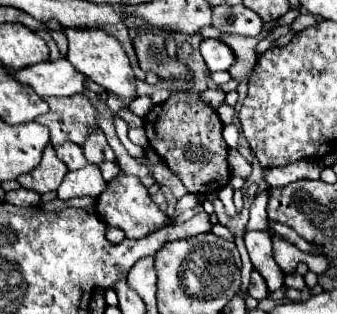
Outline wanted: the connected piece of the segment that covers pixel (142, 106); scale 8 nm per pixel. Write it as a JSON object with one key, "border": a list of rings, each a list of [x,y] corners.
{"border":[[[149,96],[137,97],[131,104],[130,110],[137,116],[144,118],[153,107],[152,100]]]}

